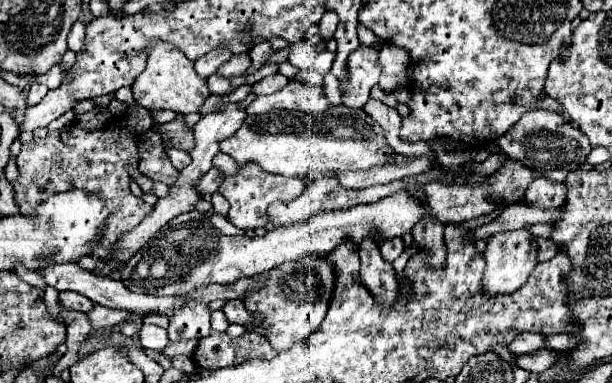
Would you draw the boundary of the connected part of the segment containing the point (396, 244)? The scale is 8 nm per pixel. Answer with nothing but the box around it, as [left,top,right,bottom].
[381,239,405,263]

